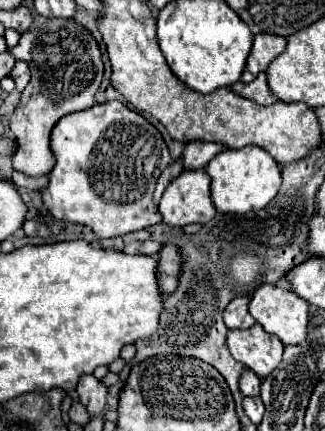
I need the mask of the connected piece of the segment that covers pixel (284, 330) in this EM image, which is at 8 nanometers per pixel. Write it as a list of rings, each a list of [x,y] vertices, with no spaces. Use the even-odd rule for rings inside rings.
[[[272,284],[260,286],[250,300],[250,314],[262,328],[276,334],[284,346],[298,344],[308,330],[308,302],[292,290],[282,290]]]

